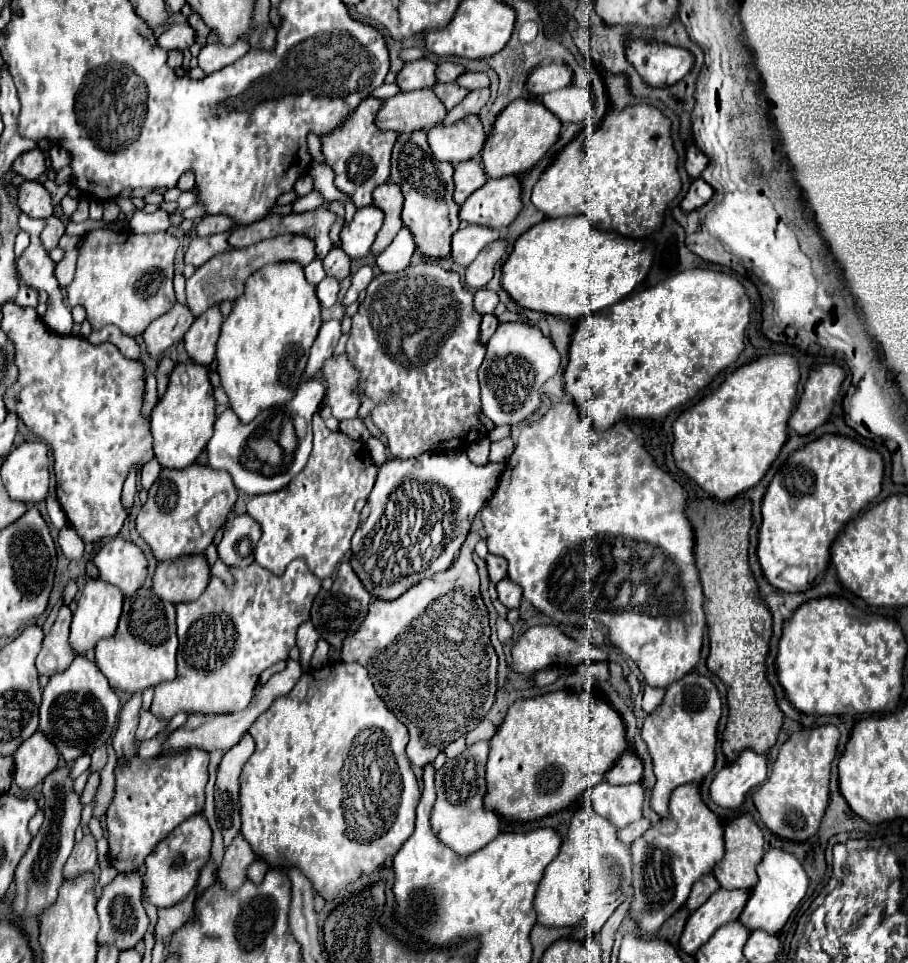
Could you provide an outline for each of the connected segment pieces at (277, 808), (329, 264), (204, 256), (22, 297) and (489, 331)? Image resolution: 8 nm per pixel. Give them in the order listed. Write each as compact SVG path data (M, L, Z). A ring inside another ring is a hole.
M331 662L323 668L313 668L313 670L305 672L285 698L279 698L265 714L261 714L261 718L257 718L257 722L249 728L249 734L255 738L257 748L255 748L253 756L245 762L243 772L241 772L241 794L239 794L241 822L243 822L241 834L251 844L257 858L265 860L269 866L299 868L311 880L313 888L325 900L329 900L333 896L339 896L347 888L349 882L381 868L385 858L389 854L395 854L403 846L403 842L413 834L415 808L419 804L421 792L419 792L415 774L411 770L411 762L405 754L409 734L407 734L407 728L395 718L395 714L391 710L387 710L383 700L377 696L365 666L361 666L359 662Z
M333 248L333 250L325 256L323 266L325 266L327 276L333 276L333 278L343 280L343 278L349 274L349 268L351 268L351 258L349 258L349 256L347 256L341 248Z
M223 232L223 234L213 234L213 236L205 236L205 238L193 238L187 246L187 252L185 252L185 262L187 264L193 264L195 268L199 268L201 264L205 264L211 256L215 254L221 254L229 248L229 232Z
M21 284L19 286L19 292L15 294L15 298L11 302L17 304L17 306L31 306L31 308L35 308L37 306L37 298L39 298L39 292L37 290Z
M483 314L483 322L481 322L481 342L483 344L493 336L497 324L499 324L499 320L493 314Z

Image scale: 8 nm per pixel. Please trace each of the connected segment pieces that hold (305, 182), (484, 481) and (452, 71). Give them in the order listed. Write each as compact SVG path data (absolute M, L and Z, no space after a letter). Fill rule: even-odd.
M303 174L297 182L295 182L295 192L299 194L299 196L305 196L305 194L309 194L313 190L313 176L311 174Z
M465 450L449 452L429 452L419 458L409 460L387 460L377 474L375 486L367 498L365 508L361 510L361 522L351 540L351 564L355 574L367 586L369 594L381 600L395 600L415 586L421 578L429 578L437 572L447 570L463 546L471 520L475 514L489 502L493 490L497 488L501 470L505 464L475 466L469 462ZM403 514L407 514L409 530L403 534Z
M441 62L437 66L437 82L455 82L461 74L465 74L467 70L459 64L453 62Z

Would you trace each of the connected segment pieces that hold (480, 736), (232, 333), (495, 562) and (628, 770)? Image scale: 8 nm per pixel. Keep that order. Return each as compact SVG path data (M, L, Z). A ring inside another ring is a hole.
M485 718L475 730L471 730L471 732L467 734L467 746L475 744L475 742L481 742L481 740L491 740L491 738L495 736L495 732L497 732L497 728Z
M277 262L257 270L247 282L241 298L233 302L231 314L221 326L221 336L217 340L217 372L221 376L221 386L229 396L229 404L241 422L251 422L261 410L275 404L285 404L297 384L303 380L305 364L309 358L309 348L317 338L321 326L321 306L315 296L315 286L305 280L303 266L297 262Z
M489 554L489 556L487 556L487 568L489 568L489 578L491 578L493 584L501 582L501 578L507 576L507 562L505 562L505 558L501 558L501 556Z
M633 752L621 754L617 764L605 774L605 780L615 786L635 784L635 782L641 782L641 778L643 778L643 764L641 764L639 756L635 756Z

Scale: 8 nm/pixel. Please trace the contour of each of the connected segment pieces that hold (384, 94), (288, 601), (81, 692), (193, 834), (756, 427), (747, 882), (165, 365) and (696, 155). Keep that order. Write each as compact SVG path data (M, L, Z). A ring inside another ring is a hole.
M384 83L382 86L375 89L371 93L371 96L379 99L386 99L396 95L398 92L400 92L400 88L396 83L392 83L392 84Z
M303 560L291 562L281 578L273 578L257 564L245 568L231 566L229 572L235 578L233 586L227 586L221 578L213 576L199 600L177 604L177 678L175 682L161 682L155 686L155 698L151 704L153 714L169 720L177 712L221 714L243 710L251 700L259 674L275 662L289 658L289 650L295 646L295 632L301 622L309 620L313 598L321 590L321 580L309 572Z
M77 656L67 670L49 678L39 708L39 730L57 746L59 754L67 762L73 762L81 754L91 754L95 748L103 746L107 738L111 738L117 726L117 714L119 698L101 670L85 656Z
M193 814L191 818L187 818L175 830L175 834L185 836L181 852L171 852L169 842L163 840L155 846L155 850L145 860L145 868L147 868L147 872L145 872L145 896L157 908L169 908L169 906L175 906L177 902L181 902L195 888L201 868L205 866L205 862L209 862L211 828L209 828L203 814Z
M767 354L731 372L709 396L701 398L695 406L679 414L673 424L673 458L675 466L685 472L695 484L699 484L709 496L725 502L737 494L753 488L779 456L787 440L787 420L795 406L799 384L799 360L791 354Z
M743 814L739 818L735 818L733 822L729 822L725 826L725 856L713 868L713 874L715 874L717 882L721 884L721 888L725 888L725 890L735 890L735 888L751 890L757 884L757 872L755 872L755 868L761 862L763 854L765 854L763 832L755 824L755 820L753 820L751 814Z
M163 358L163 360L159 362L159 366L157 366L157 370L155 370L155 378L157 378L157 398L161 398L161 396L165 394L167 382L169 382L169 374L171 374L173 366L175 366L175 364L171 362L171 358Z
M689 146L687 148L687 160L685 160L685 168L689 172L691 178L699 178L703 174L703 170L707 168L709 158L697 148L697 146Z

